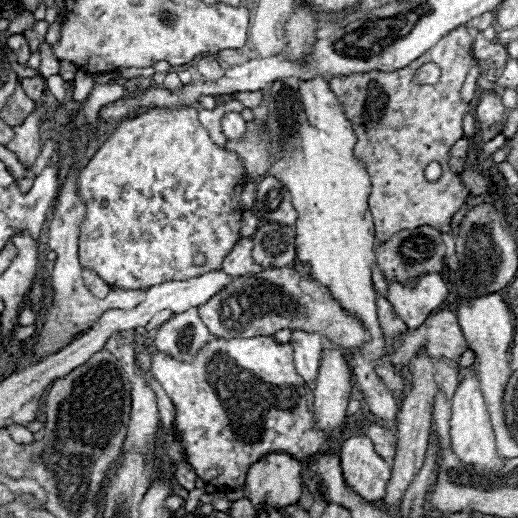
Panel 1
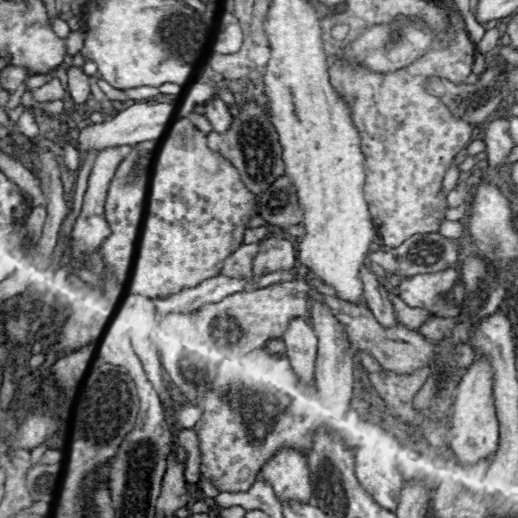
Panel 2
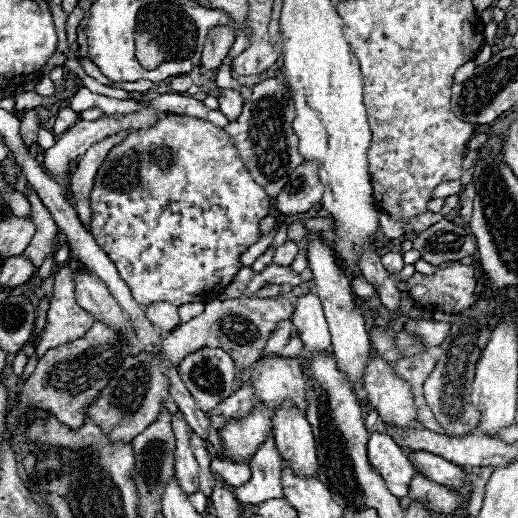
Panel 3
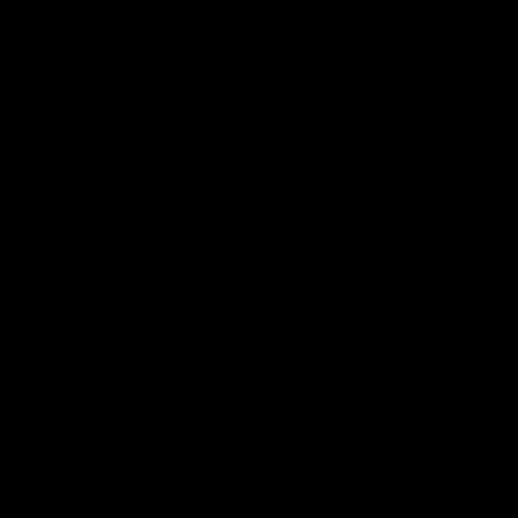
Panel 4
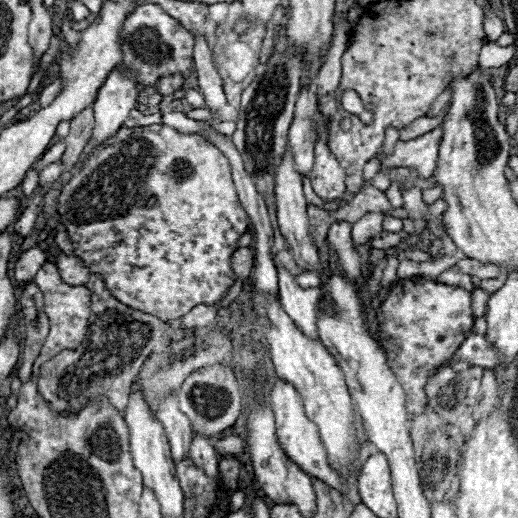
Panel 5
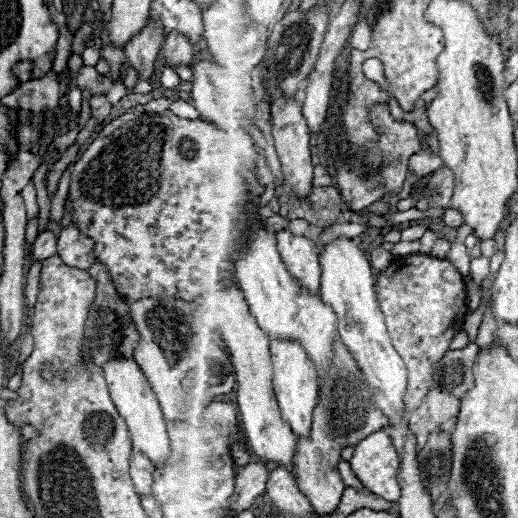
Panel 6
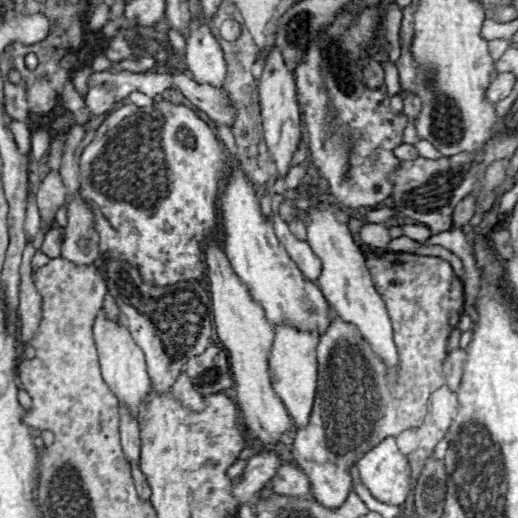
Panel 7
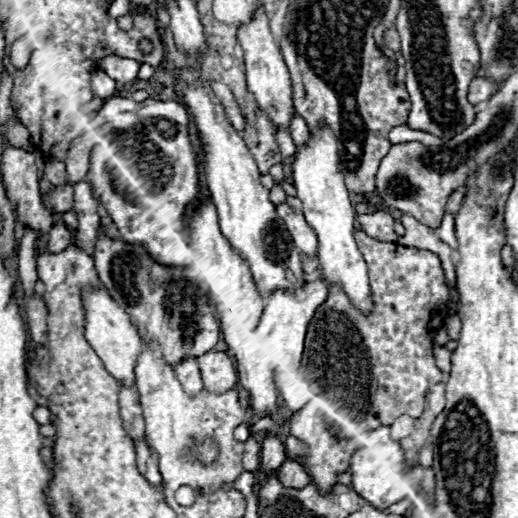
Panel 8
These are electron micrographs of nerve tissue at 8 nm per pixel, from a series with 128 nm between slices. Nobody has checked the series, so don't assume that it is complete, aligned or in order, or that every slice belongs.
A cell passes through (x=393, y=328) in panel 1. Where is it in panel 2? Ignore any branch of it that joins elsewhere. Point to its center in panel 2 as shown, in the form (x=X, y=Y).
(x=377, y=296)

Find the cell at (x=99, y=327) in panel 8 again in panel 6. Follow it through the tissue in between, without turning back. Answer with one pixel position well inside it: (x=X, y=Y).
(x=129, y=389)

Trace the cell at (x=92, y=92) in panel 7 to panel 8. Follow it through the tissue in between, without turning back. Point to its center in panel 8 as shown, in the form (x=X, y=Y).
(x=104, y=86)

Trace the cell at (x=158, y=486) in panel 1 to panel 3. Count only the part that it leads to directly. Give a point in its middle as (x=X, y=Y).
(x=187, y=468)

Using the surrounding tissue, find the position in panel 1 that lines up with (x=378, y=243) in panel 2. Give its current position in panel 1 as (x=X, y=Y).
(x=376, y=232)

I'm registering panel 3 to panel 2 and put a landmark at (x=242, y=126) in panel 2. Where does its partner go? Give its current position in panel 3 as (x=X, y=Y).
(x=258, y=126)

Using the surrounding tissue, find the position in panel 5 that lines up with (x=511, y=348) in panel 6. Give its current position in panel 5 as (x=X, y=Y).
(x=512, y=367)

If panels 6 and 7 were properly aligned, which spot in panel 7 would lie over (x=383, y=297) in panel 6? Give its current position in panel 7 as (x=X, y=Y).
(x=384, y=301)

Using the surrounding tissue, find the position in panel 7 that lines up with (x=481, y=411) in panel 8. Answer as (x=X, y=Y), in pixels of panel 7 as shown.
(x=486, y=416)

